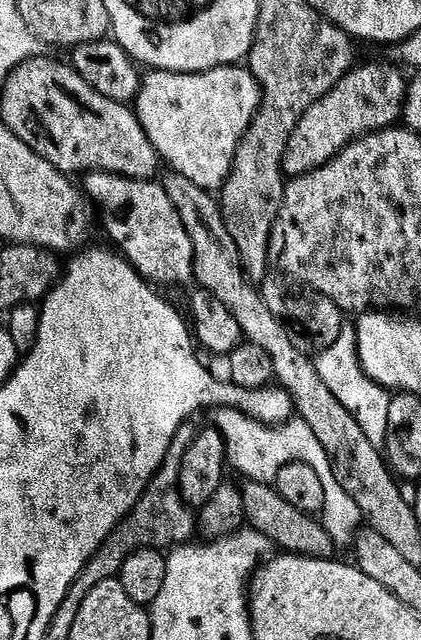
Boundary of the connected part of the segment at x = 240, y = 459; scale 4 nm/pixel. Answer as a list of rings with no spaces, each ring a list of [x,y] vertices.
[[[227,406],[217,407],[211,416],[211,423],[226,442],[228,464],[236,467],[245,476],[245,481],[275,482],[282,466],[305,464],[314,470],[314,474],[318,474],[318,482],[322,482],[325,513],[344,512],[350,508],[352,499],[342,481],[336,476],[331,456],[322,446],[322,442],[314,438],[314,430],[310,430],[305,420],[293,418],[286,424],[264,424],[261,420],[250,418],[239,408]]]

